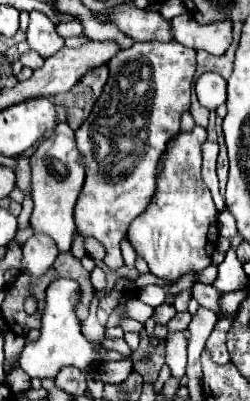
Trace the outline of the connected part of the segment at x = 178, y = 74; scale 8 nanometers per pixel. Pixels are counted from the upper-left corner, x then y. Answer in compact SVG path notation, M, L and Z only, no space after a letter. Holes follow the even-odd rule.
M176 40L136 42L132 48L120 50L110 60L110 78L102 96L98 98L86 124L82 124L76 132L76 144L82 154L82 164L86 168L86 182L74 208L74 220L78 224L78 232L82 230L84 236L96 238L106 248L104 264L110 270L118 270L124 266L120 242L126 238L128 224L148 208L154 196L156 166L162 152L166 150L166 142L170 140L170 136L180 132L180 116L190 106L190 88L194 72L196 52ZM98 148L104 148L104 154L100 154Z

